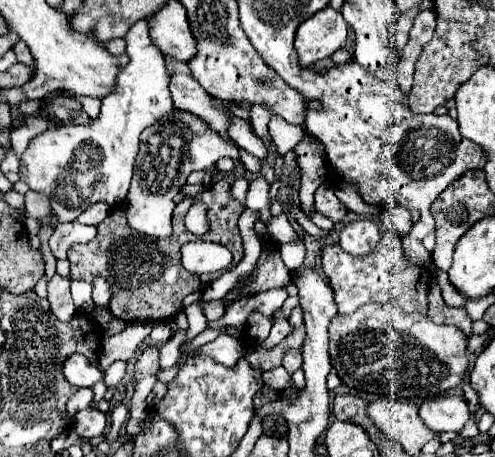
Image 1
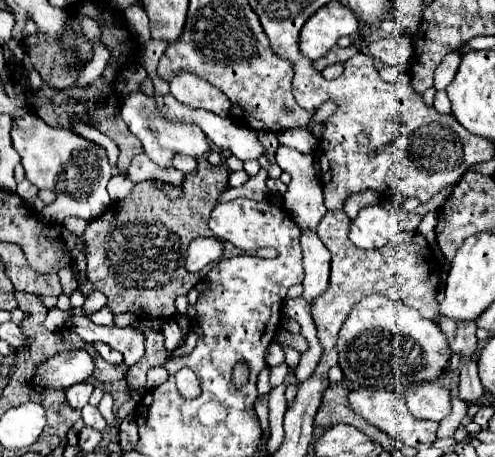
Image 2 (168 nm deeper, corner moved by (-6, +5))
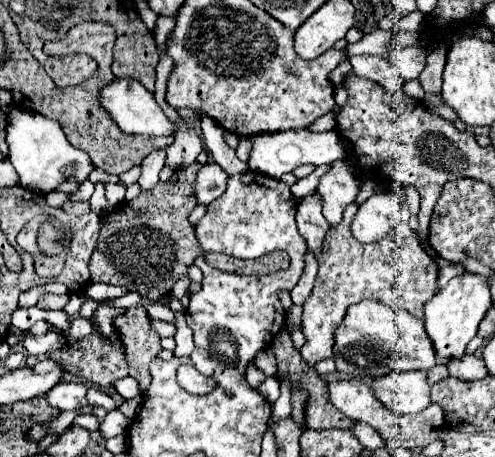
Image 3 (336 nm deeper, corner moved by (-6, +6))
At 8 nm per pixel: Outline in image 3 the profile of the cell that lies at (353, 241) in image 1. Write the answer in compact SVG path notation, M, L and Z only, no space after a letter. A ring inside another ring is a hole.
M374 193L366 199L352 221L352 233L362 243L374 243L386 237L400 221L402 201L394 193Z

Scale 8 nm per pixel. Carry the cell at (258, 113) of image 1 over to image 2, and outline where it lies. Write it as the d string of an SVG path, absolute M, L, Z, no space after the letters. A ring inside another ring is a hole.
M278 146L278 152L276 152L276 164L292 174L292 180L290 180L290 186L288 186L288 192L284 194L284 208L288 212L288 216L296 222L296 226L300 228L300 232L306 232L306 230L316 230L318 222L322 220L322 216L326 214L326 206L324 206L324 198L322 198L322 186L320 186L320 168L316 166L316 158L314 154L300 154L288 146Z

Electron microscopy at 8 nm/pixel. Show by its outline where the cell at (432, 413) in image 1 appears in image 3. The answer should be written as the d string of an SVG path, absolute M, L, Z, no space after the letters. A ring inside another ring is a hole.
M392 371L370 383L374 397L400 415L416 415L432 405L426 371Z

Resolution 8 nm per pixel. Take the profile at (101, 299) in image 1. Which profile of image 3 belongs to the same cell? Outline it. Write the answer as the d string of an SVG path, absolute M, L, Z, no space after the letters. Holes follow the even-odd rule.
M76 319L72 325L70 325L70 329L68 329L68 333L64 335L66 337L66 341L68 343L76 343L76 341L80 341L82 337L86 337L86 335L90 335L92 333L92 325L90 325L90 321L86 321L86 319Z

